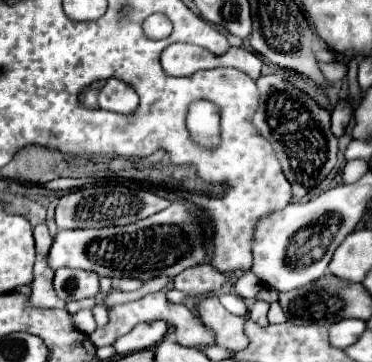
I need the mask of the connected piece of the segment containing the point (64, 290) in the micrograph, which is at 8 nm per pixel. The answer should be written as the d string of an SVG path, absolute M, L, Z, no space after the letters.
M59 269L55 271L53 287L63 301L95 297L99 293L99 275L83 269Z

